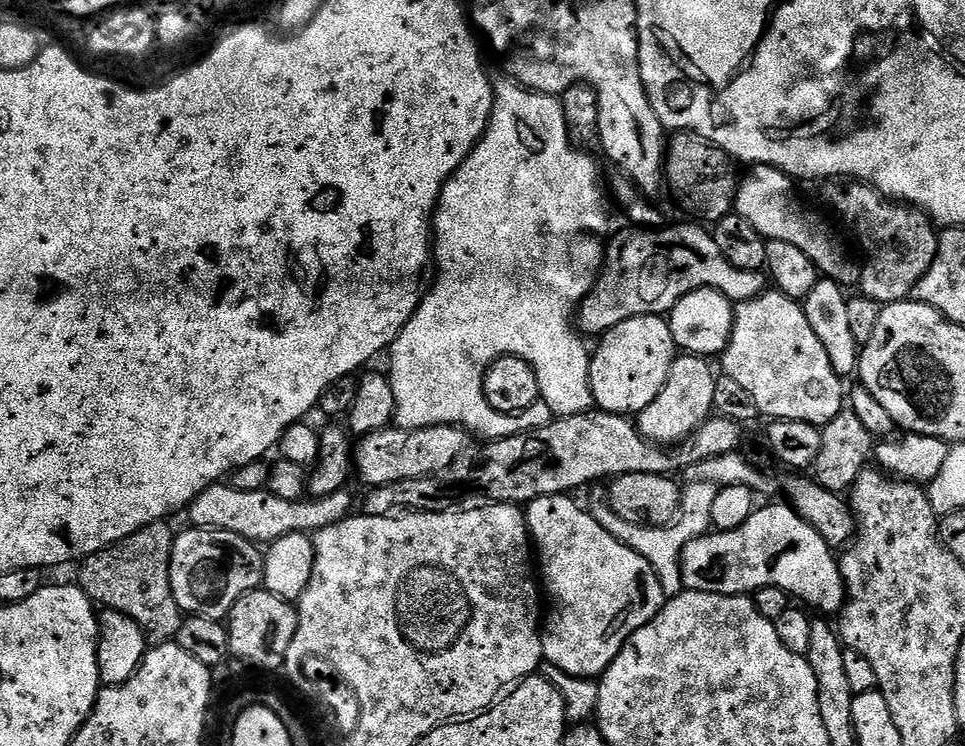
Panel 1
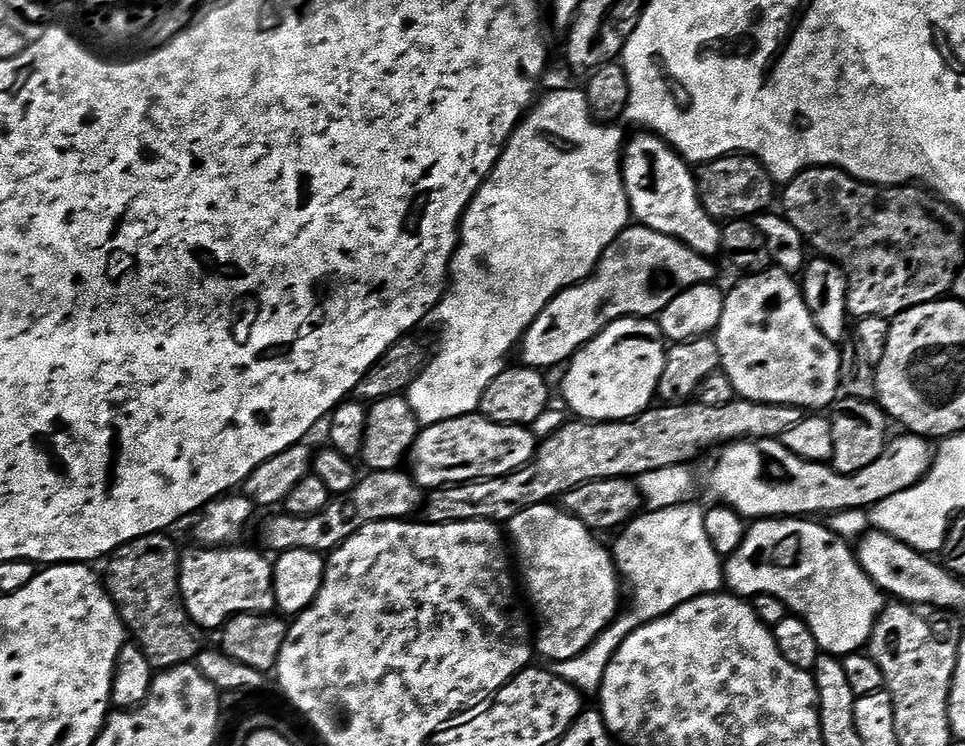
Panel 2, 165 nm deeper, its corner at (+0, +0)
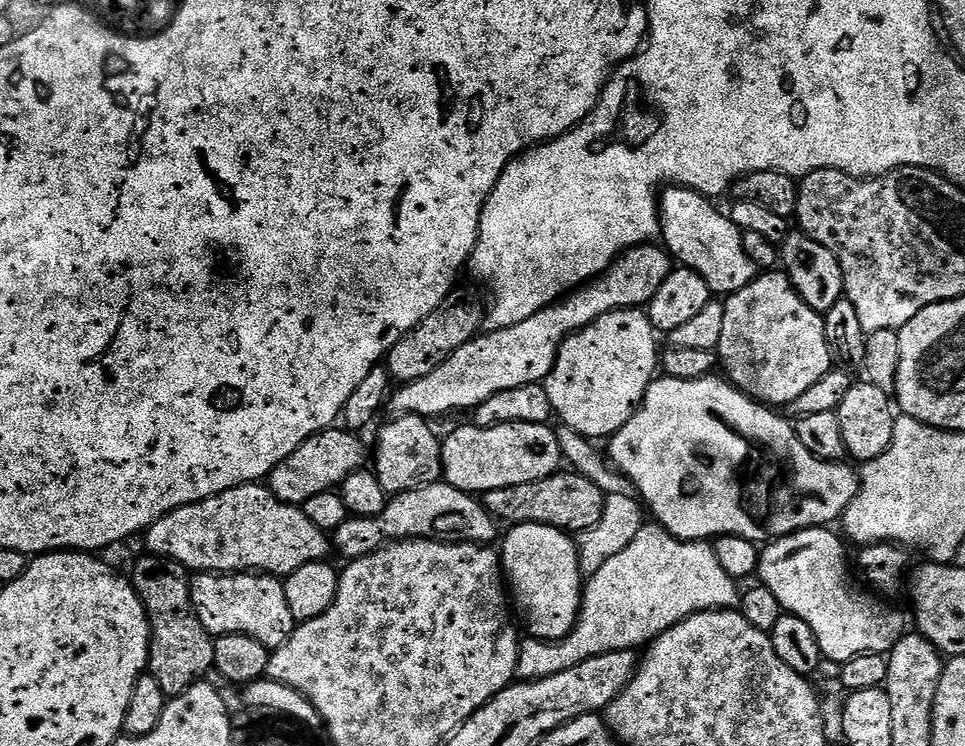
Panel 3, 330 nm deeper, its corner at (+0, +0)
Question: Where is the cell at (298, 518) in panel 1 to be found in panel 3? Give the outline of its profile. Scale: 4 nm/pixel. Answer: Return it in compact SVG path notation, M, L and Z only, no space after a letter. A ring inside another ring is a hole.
M437 482L430 486L422 486L418 490L409 492L397 492L391 497L382 510L374 518L362 518L354 516L349 518L334 534L334 548L340 551L341 561L347 562L366 558L366 554L374 554L385 544L394 544L397 540L439 540L445 544L487 544L493 543L496 536L497 521L489 514L483 503L473 493L463 492L454 486L443 482Z

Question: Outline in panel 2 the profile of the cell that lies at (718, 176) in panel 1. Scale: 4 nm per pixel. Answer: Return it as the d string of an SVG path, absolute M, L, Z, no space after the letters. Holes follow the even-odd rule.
M733 154L699 165L696 189L702 206L717 222L755 218L767 212L778 200L778 184L754 156Z

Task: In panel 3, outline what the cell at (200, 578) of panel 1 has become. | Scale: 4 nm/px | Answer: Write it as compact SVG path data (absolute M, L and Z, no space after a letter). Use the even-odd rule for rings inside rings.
M202 572L191 577L194 610L202 626L214 638L242 634L262 642L269 650L281 648L297 626L286 602L283 579L255 572Z

